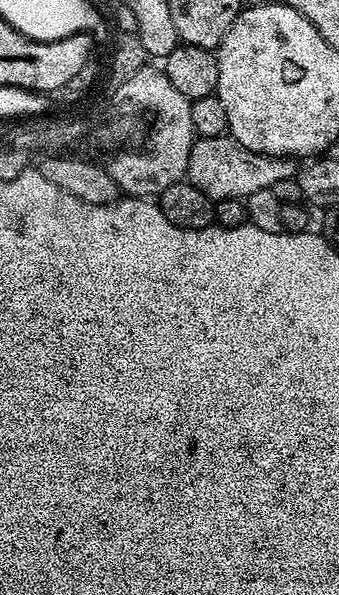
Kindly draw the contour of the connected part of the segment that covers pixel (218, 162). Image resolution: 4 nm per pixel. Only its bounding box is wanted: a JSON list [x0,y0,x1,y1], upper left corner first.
[186,135,298,202]

